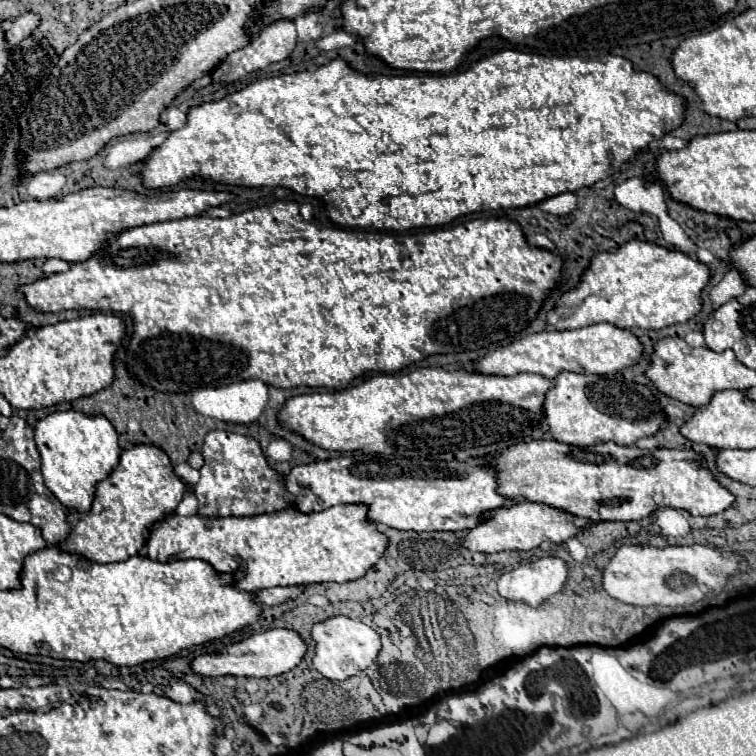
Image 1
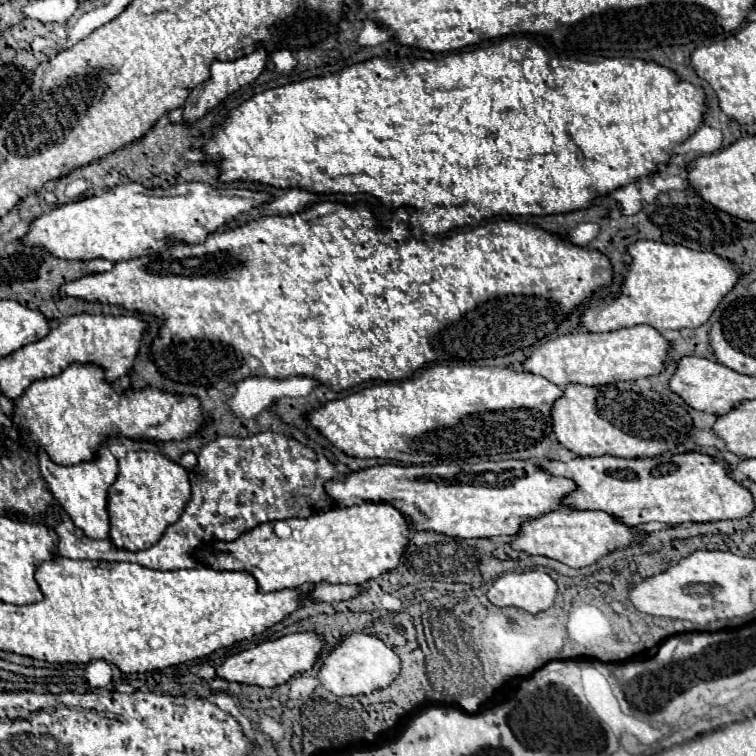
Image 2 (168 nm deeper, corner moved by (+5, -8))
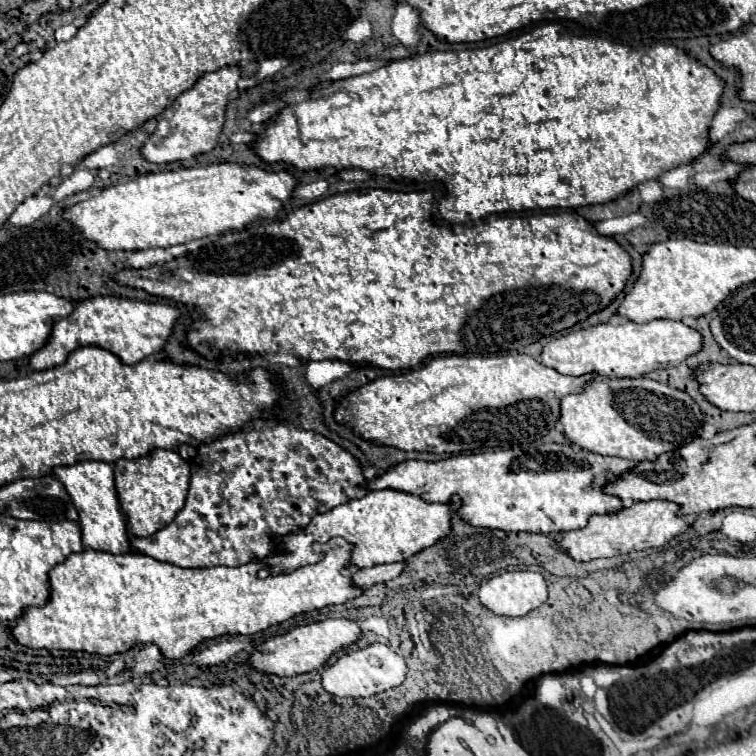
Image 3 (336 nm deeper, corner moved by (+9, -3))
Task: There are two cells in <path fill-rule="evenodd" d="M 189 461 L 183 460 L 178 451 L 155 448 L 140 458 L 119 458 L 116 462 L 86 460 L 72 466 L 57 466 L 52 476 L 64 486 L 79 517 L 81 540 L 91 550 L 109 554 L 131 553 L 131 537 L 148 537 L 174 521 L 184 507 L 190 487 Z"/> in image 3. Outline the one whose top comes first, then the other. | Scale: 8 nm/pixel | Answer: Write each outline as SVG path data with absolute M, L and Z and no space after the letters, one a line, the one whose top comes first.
M155 448L140 458L116 460L114 462L114 481L120 511L126 520L128 534L137 538L152 536L173 522L176 514L184 507L190 487L190 475L189 461L183 460L178 451L173 449Z
M101 460L76 462L72 466L57 466L52 469L52 476L70 495L78 513L81 540L85 547L109 554L131 553L131 534L127 532L126 520L120 511L116 493L114 463Z

